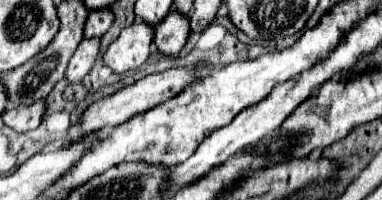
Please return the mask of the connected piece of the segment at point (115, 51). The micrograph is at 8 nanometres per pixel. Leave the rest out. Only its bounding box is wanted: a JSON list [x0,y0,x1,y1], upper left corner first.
[105,19,153,73]

